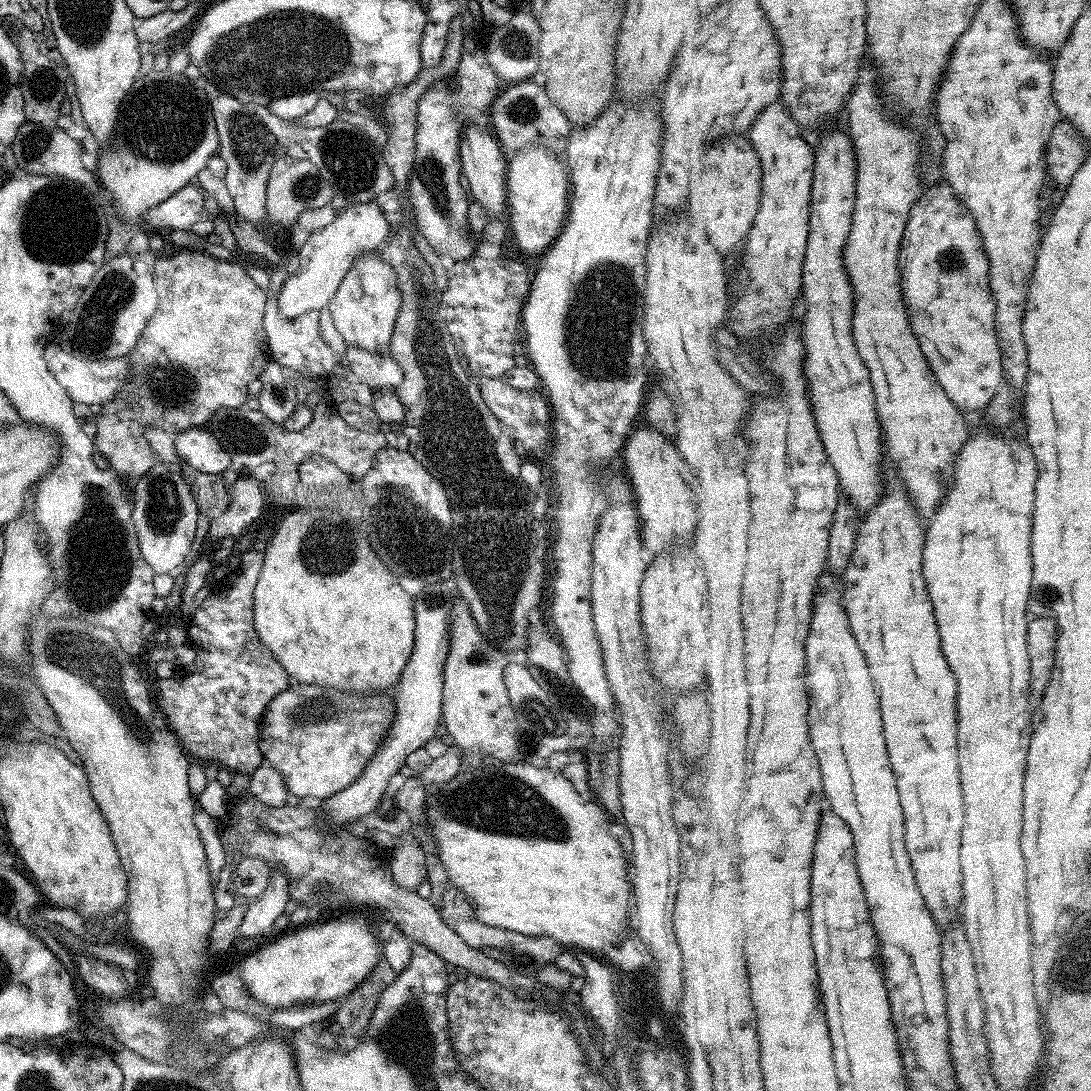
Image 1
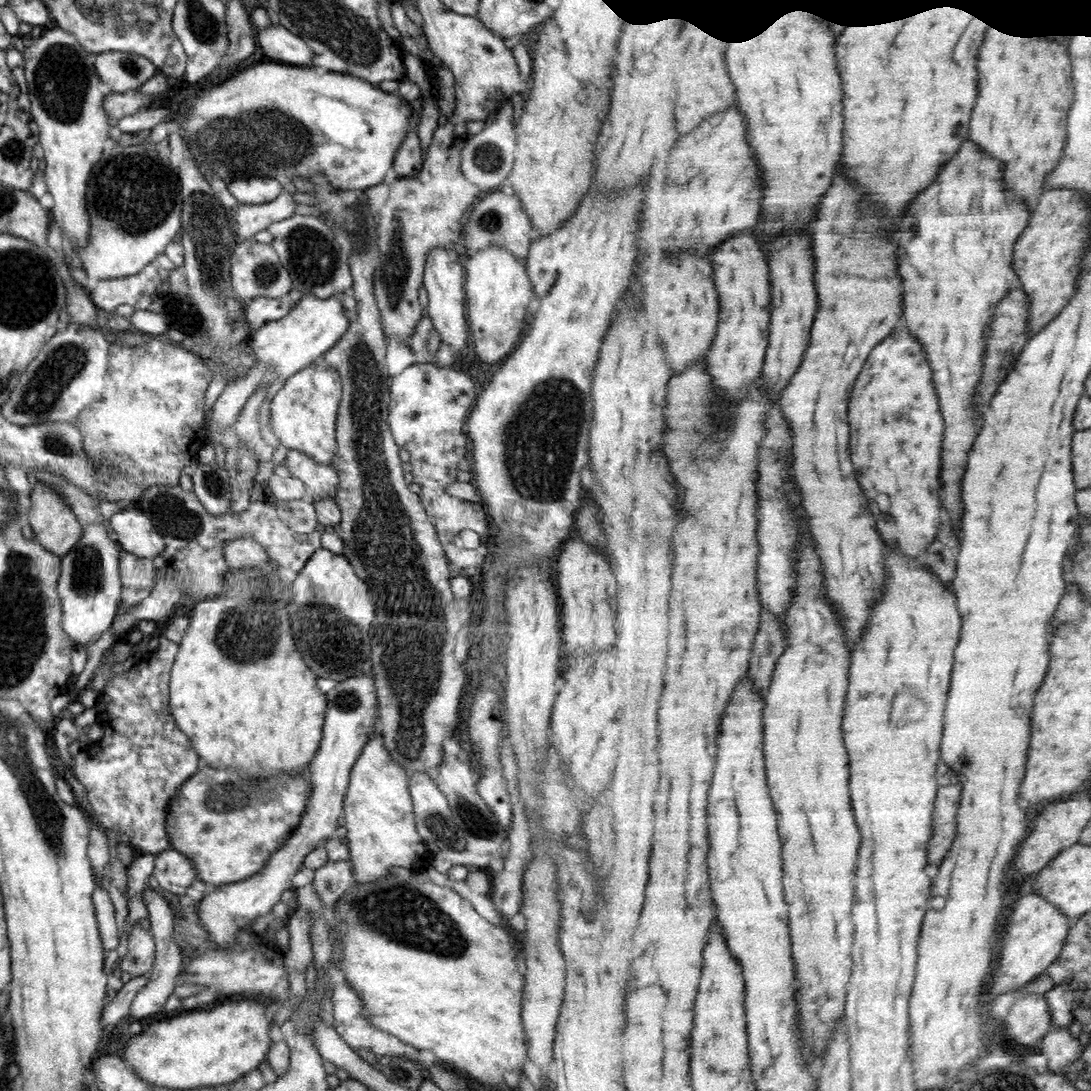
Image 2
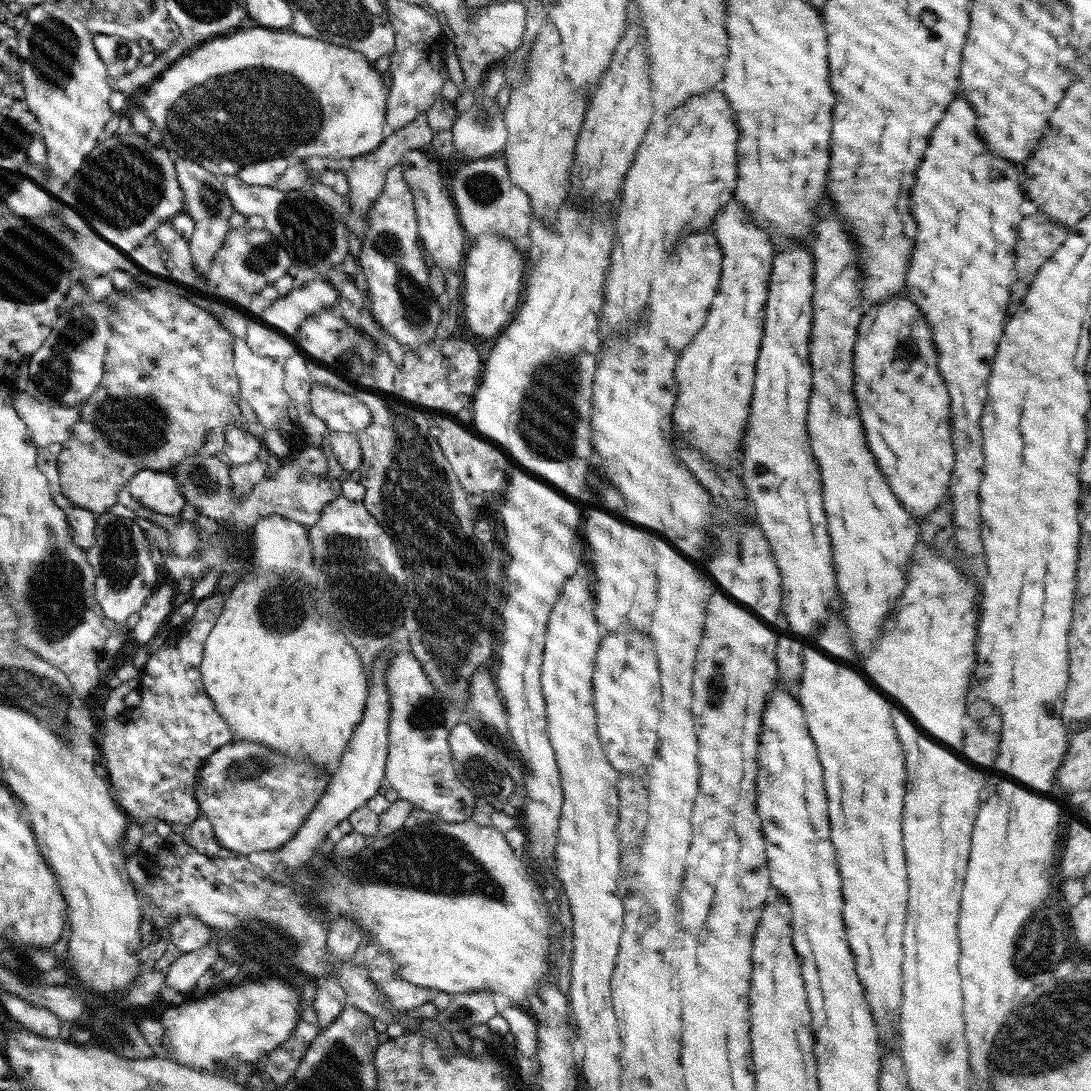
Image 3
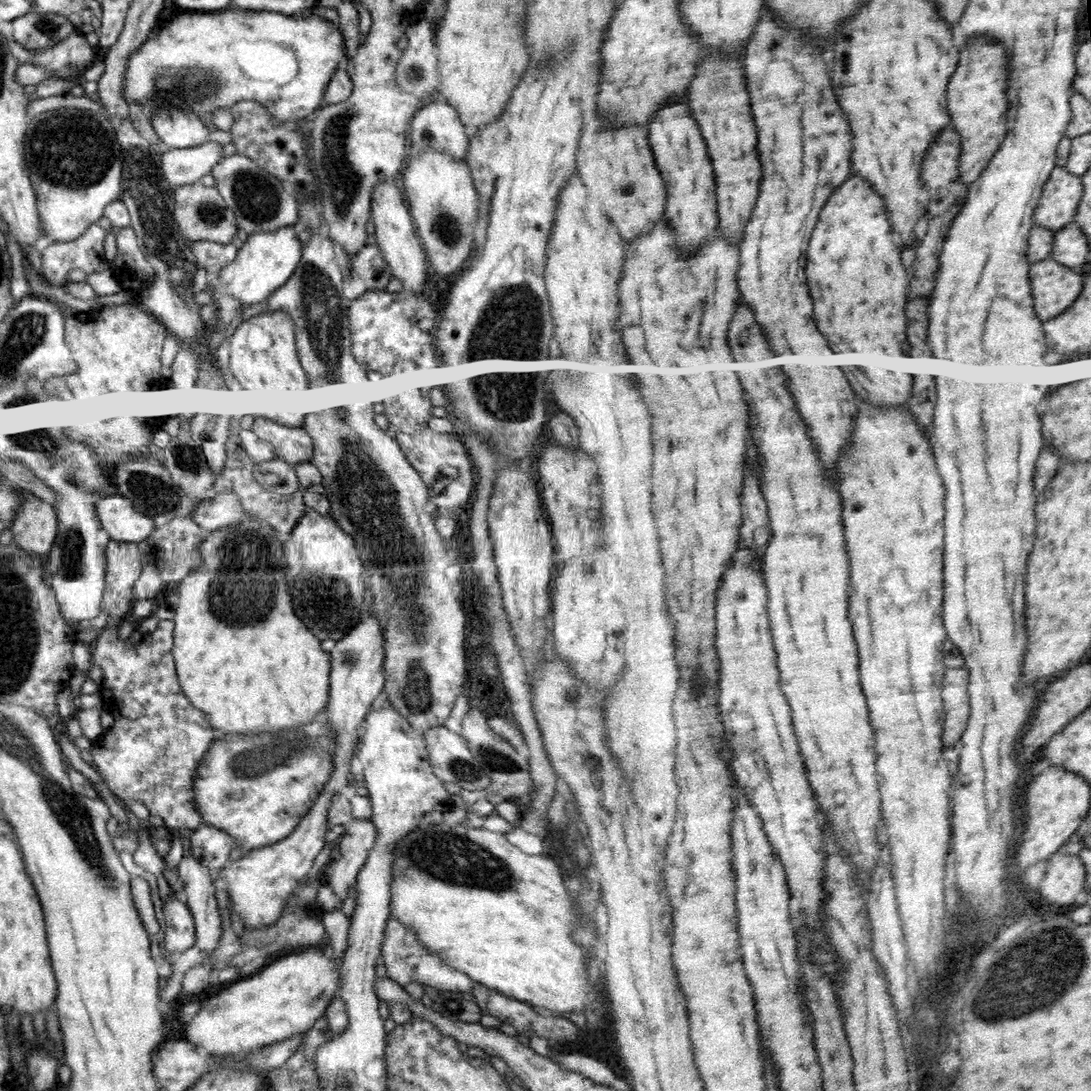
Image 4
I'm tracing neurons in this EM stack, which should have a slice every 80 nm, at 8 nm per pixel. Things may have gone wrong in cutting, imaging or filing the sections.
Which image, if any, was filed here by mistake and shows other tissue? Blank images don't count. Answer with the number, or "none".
none

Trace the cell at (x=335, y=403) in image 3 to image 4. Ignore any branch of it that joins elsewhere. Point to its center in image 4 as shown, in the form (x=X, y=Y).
(x=294, y=445)

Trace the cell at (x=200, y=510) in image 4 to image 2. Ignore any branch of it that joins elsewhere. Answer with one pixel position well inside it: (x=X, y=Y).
(x=242, y=553)

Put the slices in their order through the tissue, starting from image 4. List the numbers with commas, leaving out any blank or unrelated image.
4, 2, 1, 3

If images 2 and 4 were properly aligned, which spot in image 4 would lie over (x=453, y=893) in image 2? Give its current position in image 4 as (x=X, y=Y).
(x=481, y=827)

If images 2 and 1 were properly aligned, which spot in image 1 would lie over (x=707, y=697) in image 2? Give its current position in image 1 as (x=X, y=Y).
(x=791, y=558)

